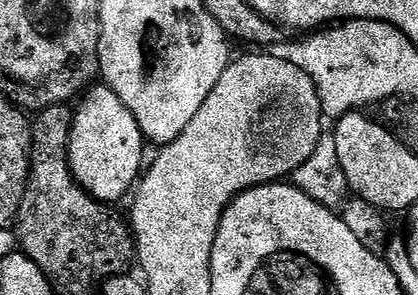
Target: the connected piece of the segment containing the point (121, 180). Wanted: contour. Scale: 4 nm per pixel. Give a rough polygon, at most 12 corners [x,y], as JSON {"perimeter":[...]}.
{"perimeter":[[111,88],[77,105],[70,168],[102,203],[143,175],[144,137]]}

